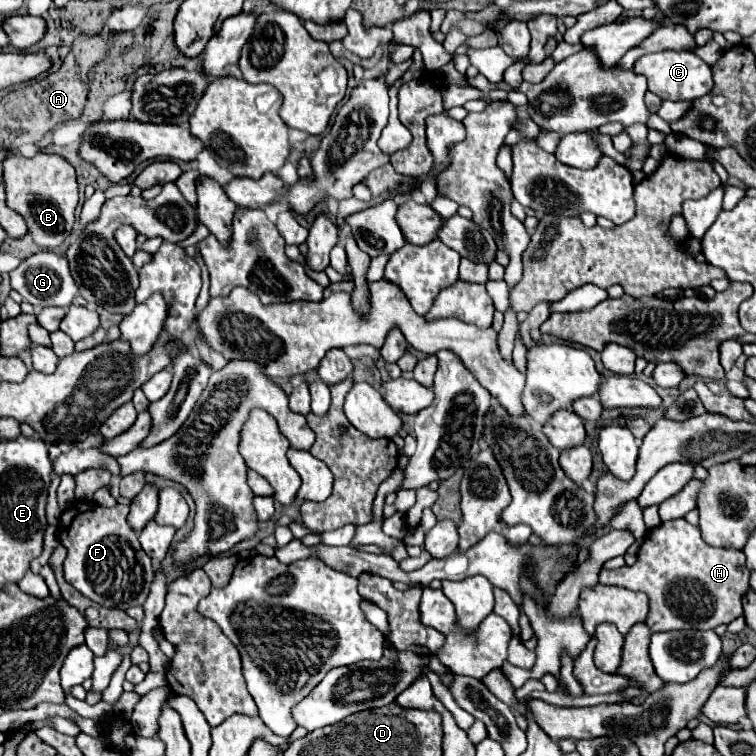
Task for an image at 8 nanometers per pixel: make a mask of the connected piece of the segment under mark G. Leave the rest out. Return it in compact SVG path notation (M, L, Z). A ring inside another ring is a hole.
M46 250L22 260L20 266L10 272L10 282L12 282L12 288L20 292L24 302L30 302L32 306L40 306L40 308L44 306L64 306L66 308L70 306L72 298L78 292L78 286L72 280L70 270L68 270L68 260L64 256L58 256Z

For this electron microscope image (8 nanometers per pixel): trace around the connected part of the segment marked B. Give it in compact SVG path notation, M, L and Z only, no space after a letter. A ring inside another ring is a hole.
M8 150L4 158L4 186L8 208L16 210L26 220L30 236L40 248L56 248L68 238L74 226L74 208L78 204L78 182L66 158L48 152L26 158L20 152Z

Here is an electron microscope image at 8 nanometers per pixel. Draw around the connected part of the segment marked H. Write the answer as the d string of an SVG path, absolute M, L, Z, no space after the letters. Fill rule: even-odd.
M684 518L662 522L652 528L638 552L638 560L632 566L616 570L600 570L600 584L624 586L628 590L640 590L650 598L650 616L646 624L652 632L668 630L708 630L718 624L730 624L742 616L742 598L750 590L746 558L740 550L712 548L702 536L700 528L688 524ZM698 582L698 584L688 584Z

